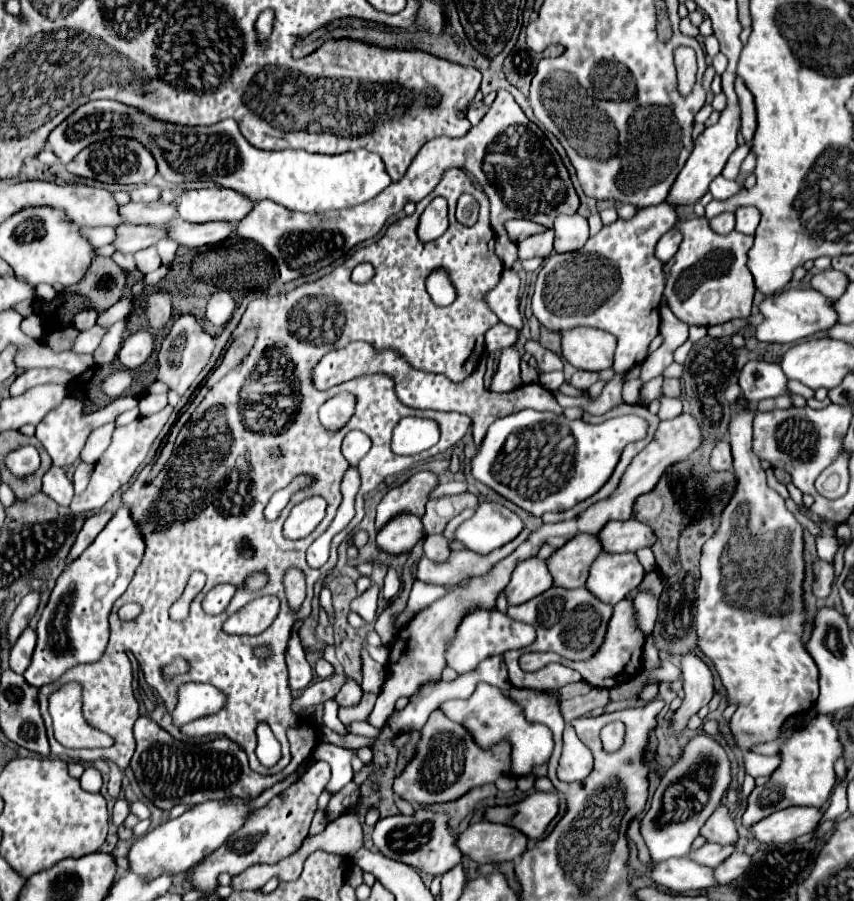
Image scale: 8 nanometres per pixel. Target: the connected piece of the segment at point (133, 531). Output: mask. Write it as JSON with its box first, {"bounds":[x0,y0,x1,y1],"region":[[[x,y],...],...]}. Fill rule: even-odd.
{"bounds":[23,507,145,685],"region":[[[119,507],[83,555],[59,575],[37,625],[37,647],[51,647],[51,653],[35,653],[27,673],[23,673],[29,685],[47,685],[73,665],[99,661],[99,655],[105,653],[109,641],[109,611],[117,597],[125,593],[135,567],[141,563],[143,549],[145,541],[133,523],[129,509]]]}

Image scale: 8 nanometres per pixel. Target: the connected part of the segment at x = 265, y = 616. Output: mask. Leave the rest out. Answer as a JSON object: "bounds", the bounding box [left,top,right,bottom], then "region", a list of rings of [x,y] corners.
{"bounds":[223,595,280,635],"region":[[[265,595],[265,597],[257,597],[253,601],[249,601],[241,611],[237,611],[235,615],[231,615],[223,629],[231,635],[259,635],[261,631],[265,631],[275,615],[278,615],[280,609],[280,601],[277,597]]]}

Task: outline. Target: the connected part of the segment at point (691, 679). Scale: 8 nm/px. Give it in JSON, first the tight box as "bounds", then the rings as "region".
{"bounds":[673,653,715,733],"region":[[[695,653],[681,655],[681,679],[685,699],[673,715],[673,733],[683,731],[687,727],[687,719],[695,715],[703,705],[707,705],[715,691],[711,669]]]}

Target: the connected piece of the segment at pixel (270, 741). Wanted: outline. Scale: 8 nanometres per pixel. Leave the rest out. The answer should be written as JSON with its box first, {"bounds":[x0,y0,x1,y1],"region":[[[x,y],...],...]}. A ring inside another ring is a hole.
{"bounds":[257,723,281,767],"region":[[[257,723],[257,757],[265,767],[271,767],[281,757],[281,745],[275,735],[267,729],[267,723]]]}

